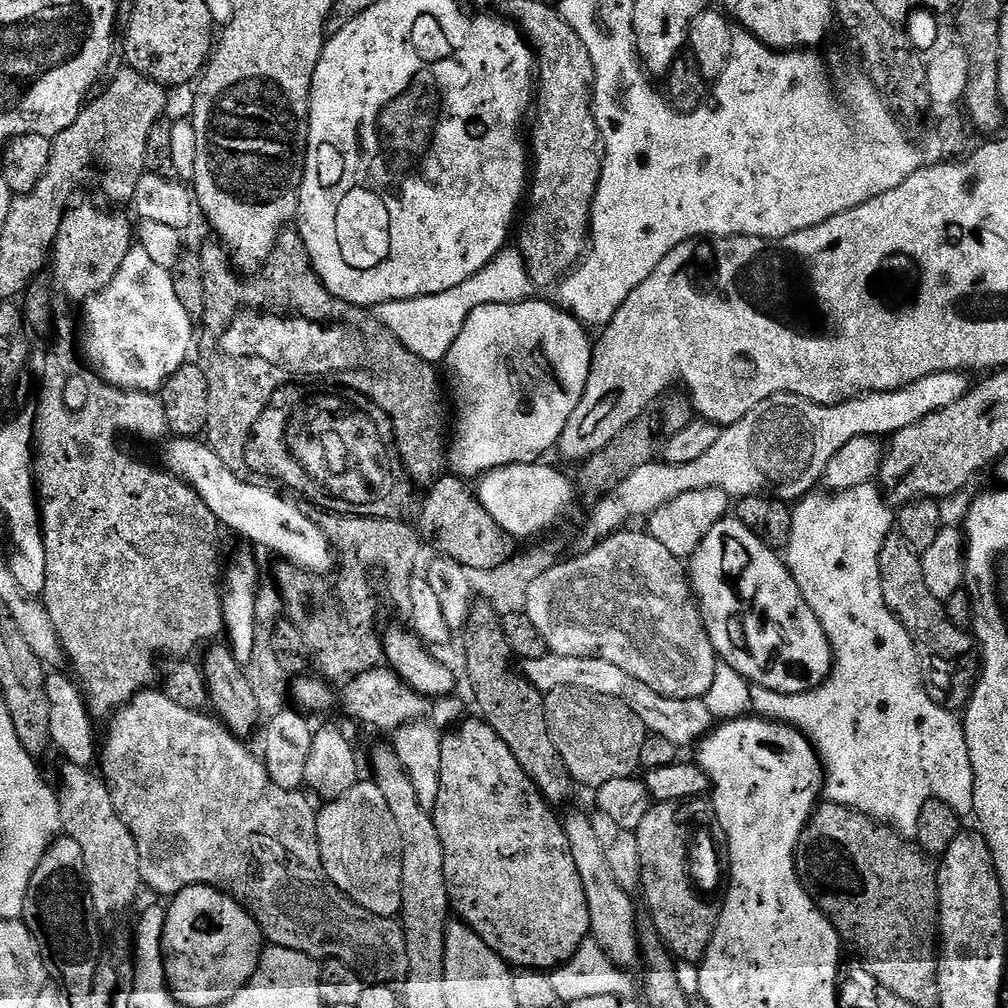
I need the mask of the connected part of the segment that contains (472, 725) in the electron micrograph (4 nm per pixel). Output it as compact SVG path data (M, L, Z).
M480 718L475 719L461 723L440 741L440 785L438 786L436 806L431 809L431 814L438 830L438 838L442 838L446 900L447 903L452 903L453 910L460 915L457 917L472 931L478 933L482 942L486 942L486 946L494 949L505 964L515 966L520 970L555 970L574 958L576 951L584 945L585 940L589 939L592 930L583 880L579 877L578 866L575 865L574 858L571 856L571 848L568 845L561 817L558 818L552 813L555 812L553 805L537 792L532 779L524 773L522 766L514 758L510 746L506 746L506 742L502 742L502 738L487 722Z

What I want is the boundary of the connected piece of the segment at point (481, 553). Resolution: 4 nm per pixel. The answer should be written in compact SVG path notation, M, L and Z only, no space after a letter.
M447 474L436 484L436 489L428 496L428 516L418 523L425 536L433 536L439 551L467 568L494 568L502 566L514 555L513 537L509 536L490 514L480 505L479 499L467 488L465 481L455 474Z

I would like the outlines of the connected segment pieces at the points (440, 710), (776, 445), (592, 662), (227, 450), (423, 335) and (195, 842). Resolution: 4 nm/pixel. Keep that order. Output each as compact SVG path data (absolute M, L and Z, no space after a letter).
M379 666L369 672L353 676L343 688L345 710L354 719L361 720L364 724L373 724L388 734L395 733L396 729L405 728L413 722L424 721L437 729L448 730L465 719L466 705L455 695L429 698L418 694L388 666Z
M939 372L916 380L905 388L895 388L892 392L861 394L842 404L815 404L802 399L801 396L787 394L771 396L758 406L754 406L754 410L745 414L737 424L727 425L721 431L718 442L714 442L714 446L710 446L710 450L706 450L706 454L702 454L702 458L697 458L695 462L685 464L653 462L634 470L617 485L615 491L611 491L600 500L602 501L600 509L597 510L596 517L589 522L584 536L588 542L602 541L612 533L621 531L627 525L624 524L627 520L632 520L635 516L647 518L662 506L666 506L666 502L678 498L678 494L690 494L690 490L720 488L732 498L767 494L785 502L799 501L815 489L812 487L816 483L817 485L821 483L824 471L827 470L827 463L851 439L859 436L888 438L946 406L954 406L954 402L958 402L958 398L962 398L968 392L970 387L968 380L969 377L962 372Z
M543 655L534 657L522 668L523 675L539 692L547 694L559 688L577 688L590 690L590 694L606 694L610 698L618 698L623 704L630 706L630 710L634 710L638 718L642 718L644 727L651 735L670 738L670 742L677 746L695 745L714 727L714 717L703 699L679 700L658 694L650 686L646 686L646 682L638 682L638 678L626 674L626 670L614 666L614 662L602 662L602 658Z
M232 357L229 362L216 365L206 362L204 373L207 380L206 442L232 473L243 477L248 472L245 464L246 439L253 430L253 422L268 405L271 393L280 385L279 379L273 376L276 369L262 359Z
M505 247L478 274L474 274L462 286L454 286L454 290L446 290L433 296L419 296L413 300L391 300L386 305L386 323L391 334L411 354L439 365L447 361L454 342L470 314L478 306L487 304L521 304L533 295L534 281L524 265L524 258L515 247Z
M145 690L139 692L130 703L122 708L117 708L114 715L107 721L108 737L102 740L102 760L104 756L104 769L102 775L104 783L110 790L110 798L114 802L114 810L120 812L122 822L130 830L134 842L138 846L138 862L140 863L140 878L145 885L148 884L160 896L171 898L178 895L184 888L192 884L204 884L207 888L216 888L227 896L232 896L242 904L260 927L261 933L269 945L298 950L302 954L312 957L317 962L326 960L341 960L350 966L360 977L368 982L384 982L395 968L400 970L408 967L408 951L406 938L399 919L391 916L369 916L354 913L352 899L344 892L339 892L324 875L324 868L320 865L320 844L316 841L316 813L317 809L303 796L303 791L291 792L276 786L268 776L265 761L258 758L247 748L243 739L237 739L228 731L215 715L206 716L203 711L191 712L183 706L178 706L167 697L163 690Z

